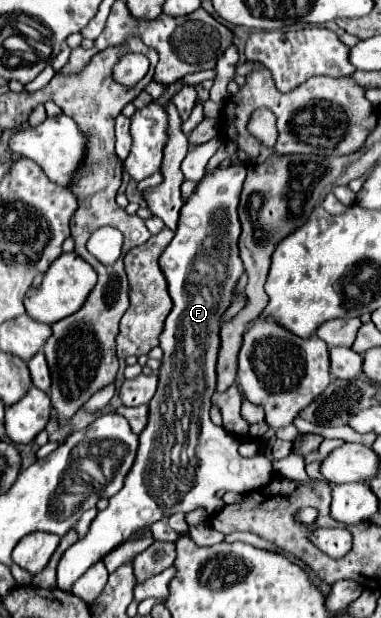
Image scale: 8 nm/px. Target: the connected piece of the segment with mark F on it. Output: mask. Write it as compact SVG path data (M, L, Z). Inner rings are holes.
M230 165L226 169L216 167L214 173L208 173L198 183L194 195L188 197L180 211L180 221L174 239L166 247L160 257L162 273L168 281L168 291L174 301L174 307L164 323L164 331L160 337L160 347L164 349L164 359L160 367L160 383L158 391L148 403L150 421L146 429L140 433L140 447L134 467L130 469L124 487L110 497L110 503L104 511L98 511L96 519L90 525L86 537L78 539L72 547L66 549L58 563L58 579L56 587L62 591L72 591L72 585L106 553L110 553L120 543L128 541L136 529L150 527L152 523L166 519L174 513L188 513L196 507L204 507L208 515L222 509L222 499L216 497L218 491L236 491L248 493L266 485L272 477L272 463L264 455L256 455L252 459L242 457L238 453L238 439L232 437L224 427L218 427L210 421L210 397L216 389L216 355L218 355L218 331L220 317L230 305L232 289L238 283L244 267L238 257L238 237L240 237L240 221L238 221L238 197L242 191L242 181L246 179L244 165Z

